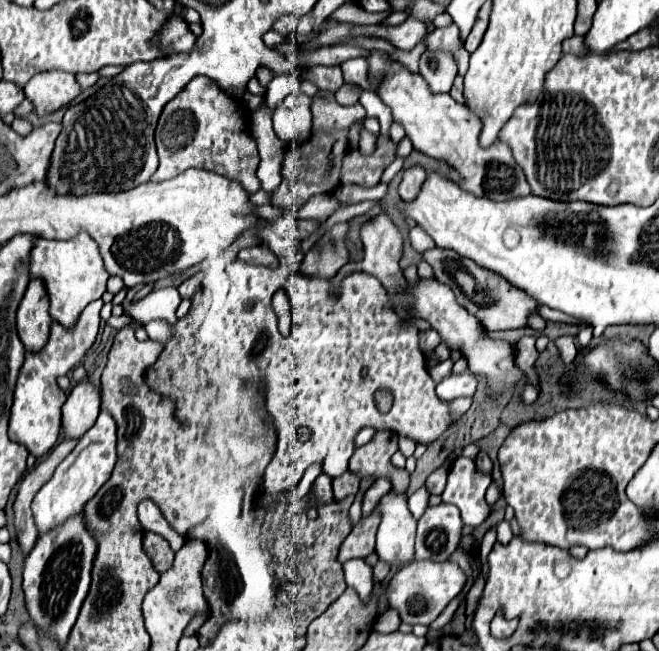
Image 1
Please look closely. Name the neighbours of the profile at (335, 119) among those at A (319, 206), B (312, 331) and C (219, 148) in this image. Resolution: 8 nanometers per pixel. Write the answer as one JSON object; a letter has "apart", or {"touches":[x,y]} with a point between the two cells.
{"A":"apart","B":{"touches":[330,129]},"C":"apart"}

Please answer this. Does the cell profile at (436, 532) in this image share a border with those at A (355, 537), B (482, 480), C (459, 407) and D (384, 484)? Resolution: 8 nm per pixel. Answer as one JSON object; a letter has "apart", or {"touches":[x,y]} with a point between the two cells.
{"A":"apart","B":{"touches":[455,507]},"C":"apart","D":"apart"}

